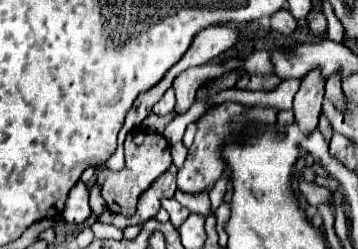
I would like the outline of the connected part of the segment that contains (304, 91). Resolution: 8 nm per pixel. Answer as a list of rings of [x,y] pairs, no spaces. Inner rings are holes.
[[[310,71],[294,97],[294,117],[302,133],[310,135],[318,127],[324,103],[324,79],[318,71]]]

